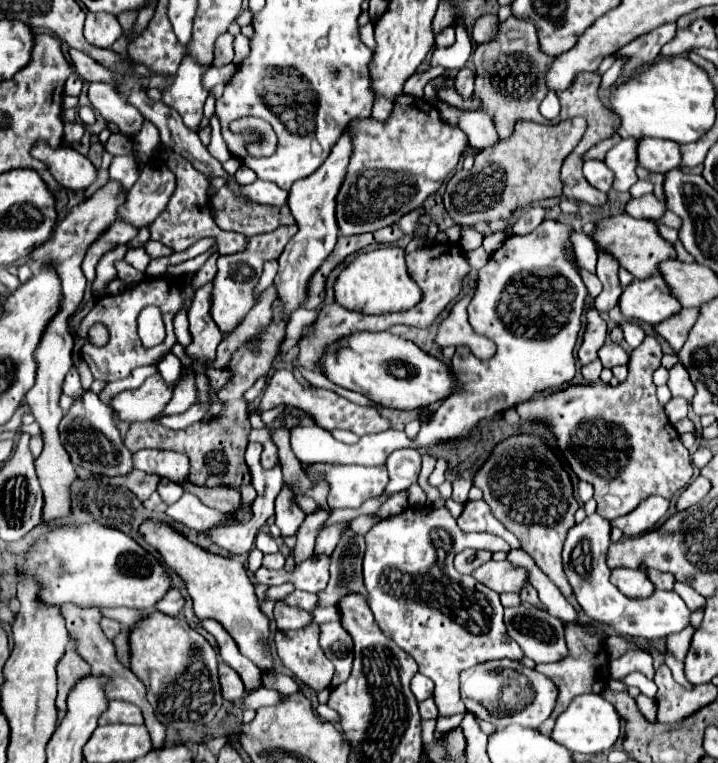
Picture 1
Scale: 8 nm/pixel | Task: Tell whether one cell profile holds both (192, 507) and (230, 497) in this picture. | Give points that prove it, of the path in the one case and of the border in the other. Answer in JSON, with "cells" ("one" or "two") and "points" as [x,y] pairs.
{"cells":"two","points":[[185,493],[189,492],[194,494],[194,496],[197,496],[206,506],[214,508],[214,510],[217,510],[218,512],[234,514]]}

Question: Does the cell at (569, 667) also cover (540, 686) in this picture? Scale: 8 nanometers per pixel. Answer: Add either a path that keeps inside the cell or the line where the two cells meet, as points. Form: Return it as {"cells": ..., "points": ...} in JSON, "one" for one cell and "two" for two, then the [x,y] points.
{"cells":"two","points":[[535,669],[550,678],[552,682],[555,682],[559,692],[556,707],[551,718],[545,721],[539,729]]}

